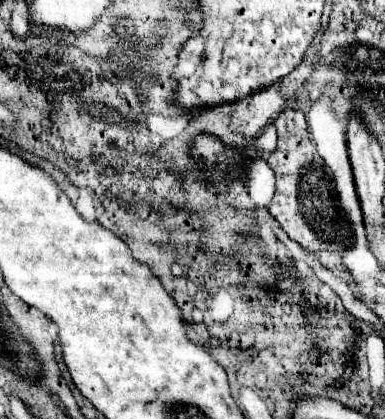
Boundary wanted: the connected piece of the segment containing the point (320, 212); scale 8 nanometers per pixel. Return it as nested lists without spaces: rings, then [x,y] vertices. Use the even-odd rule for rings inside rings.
[[[284,109],[278,115],[278,141],[280,149],[268,157],[268,165],[276,173],[276,195],[270,205],[270,213],[278,219],[284,233],[300,243],[308,251],[344,251],[342,239],[348,237],[348,229],[342,217],[340,201],[336,197],[332,173],[324,167],[324,161],[316,153],[306,129],[306,117],[302,111]]]

